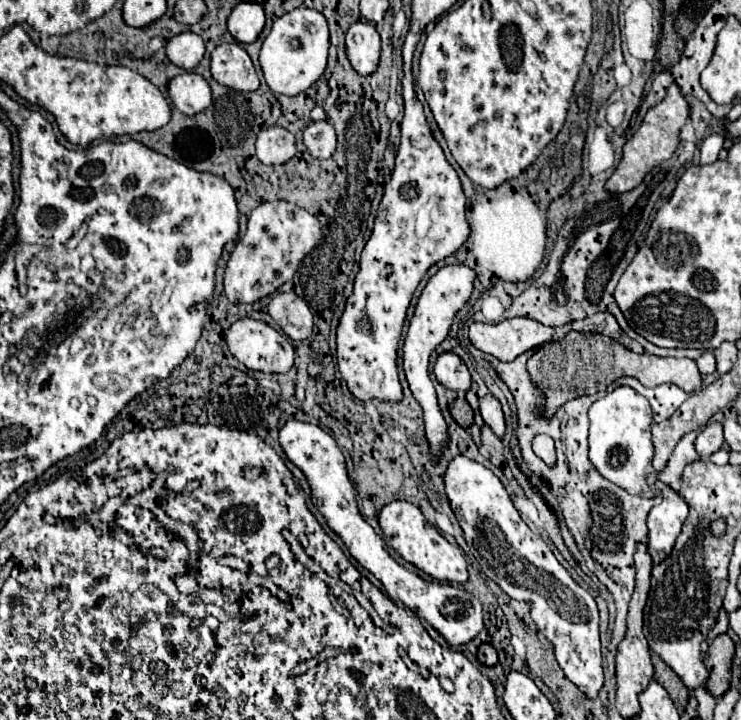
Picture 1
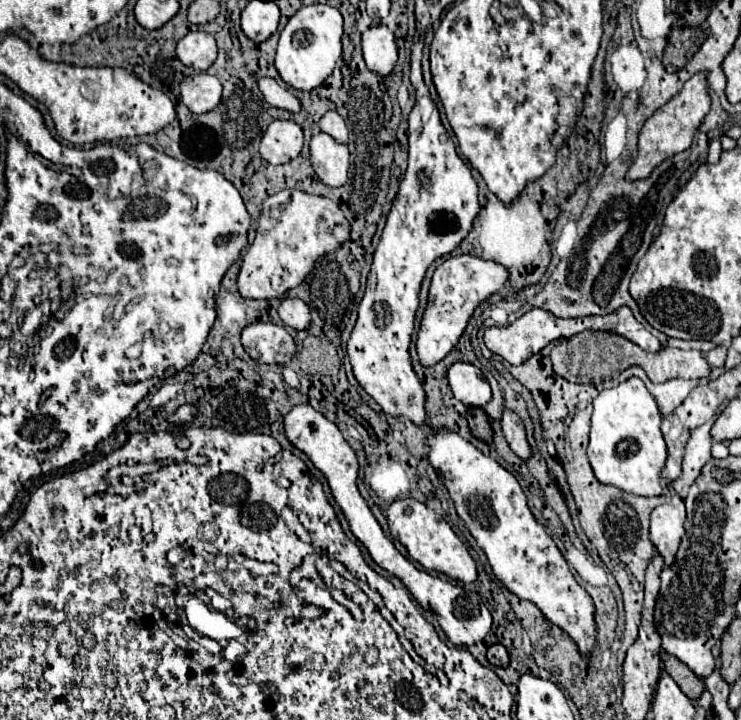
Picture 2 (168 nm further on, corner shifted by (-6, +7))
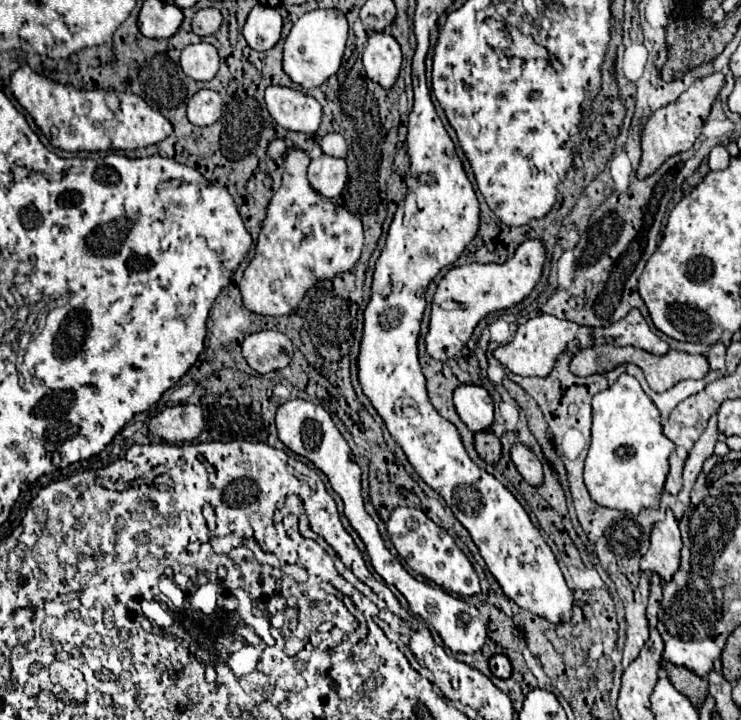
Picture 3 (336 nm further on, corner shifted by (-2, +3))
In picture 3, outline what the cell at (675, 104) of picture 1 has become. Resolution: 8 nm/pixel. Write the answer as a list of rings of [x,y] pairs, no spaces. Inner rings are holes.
[[[715,72],[715,74],[709,74],[705,78],[699,78],[675,102],[669,102],[667,106],[653,112],[653,116],[647,120],[643,136],[641,136],[643,156],[641,156],[641,164],[637,168],[637,178],[651,176],[667,158],[671,158],[679,152],[685,152],[695,144],[695,140],[701,134],[701,128],[711,112],[713,100],[717,98],[723,84],[725,84],[723,72]]]

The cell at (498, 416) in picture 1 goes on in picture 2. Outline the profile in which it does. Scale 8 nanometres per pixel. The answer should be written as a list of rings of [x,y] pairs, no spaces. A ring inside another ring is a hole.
[[[503,410],[503,416],[501,416],[501,428],[503,428],[503,434],[511,446],[511,450],[527,460],[531,456],[531,450],[529,450],[529,444],[527,444],[527,438],[525,438],[525,428],[523,428],[523,422],[519,422],[519,416],[513,412],[513,410]]]

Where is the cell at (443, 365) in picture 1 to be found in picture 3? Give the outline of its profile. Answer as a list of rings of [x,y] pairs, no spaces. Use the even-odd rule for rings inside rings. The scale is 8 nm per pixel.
[[[463,384],[453,394],[455,408],[459,418],[467,424],[471,432],[487,432],[493,424],[493,398],[483,386],[475,384]]]

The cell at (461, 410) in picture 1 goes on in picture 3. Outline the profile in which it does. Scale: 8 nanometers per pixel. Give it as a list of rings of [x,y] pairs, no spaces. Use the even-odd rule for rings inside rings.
[[[493,432],[475,434],[475,450],[487,464],[497,464],[501,458],[501,442]]]

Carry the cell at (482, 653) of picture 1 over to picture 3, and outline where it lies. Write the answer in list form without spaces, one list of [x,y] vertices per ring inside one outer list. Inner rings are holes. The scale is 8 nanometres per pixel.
[[[497,654],[489,660],[489,668],[491,672],[497,676],[497,678],[509,678],[511,676],[511,664],[509,664],[509,658],[503,656],[503,654]]]

